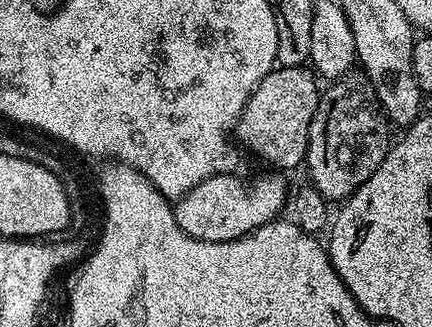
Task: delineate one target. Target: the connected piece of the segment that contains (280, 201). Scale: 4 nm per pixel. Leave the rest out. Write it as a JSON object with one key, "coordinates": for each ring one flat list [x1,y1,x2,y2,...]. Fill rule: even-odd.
{"coordinates":[[269,172,262,178,237,178,236,173,216,174,191,188,182,198,176,199,173,206,175,224,187,236,195,240,208,242,230,242,258,230,260,226,274,221,277,214,286,209,291,186,285,183,286,175,281,172]]}

